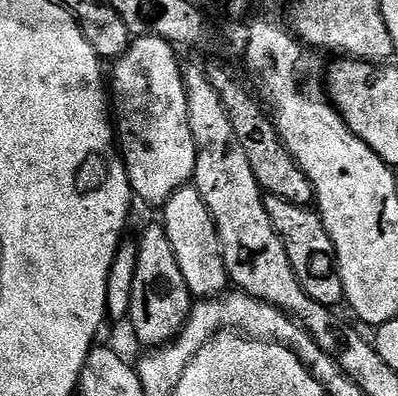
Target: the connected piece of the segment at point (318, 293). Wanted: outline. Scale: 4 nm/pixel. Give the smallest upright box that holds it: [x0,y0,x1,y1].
[265,195,345,308]

